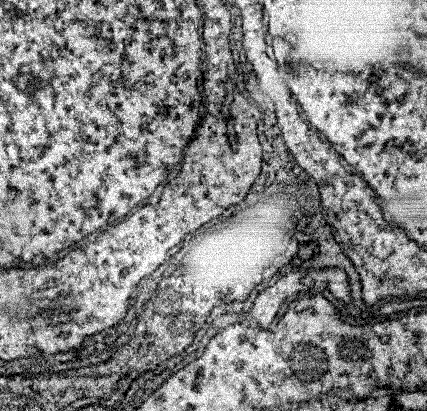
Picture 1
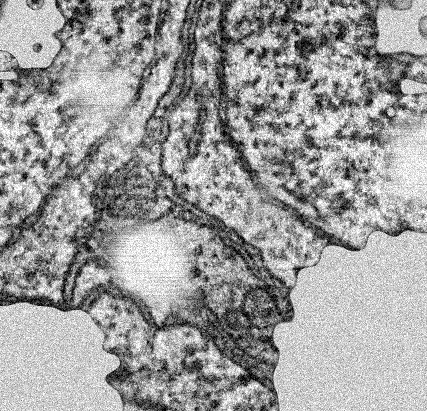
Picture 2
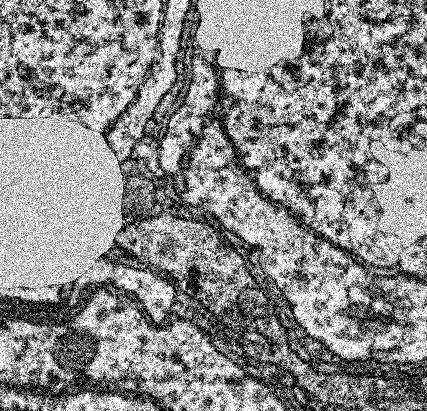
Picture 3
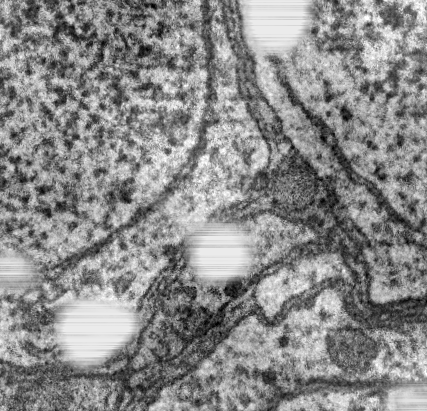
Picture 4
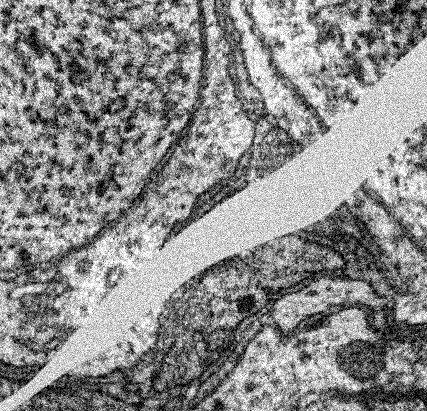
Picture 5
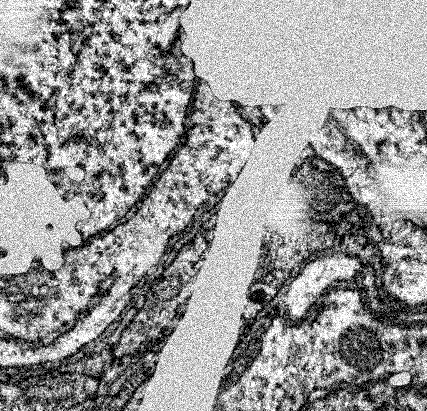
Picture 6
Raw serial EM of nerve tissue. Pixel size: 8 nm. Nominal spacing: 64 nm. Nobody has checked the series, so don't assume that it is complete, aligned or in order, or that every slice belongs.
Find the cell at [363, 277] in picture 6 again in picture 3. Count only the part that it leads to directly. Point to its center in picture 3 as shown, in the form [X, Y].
[156, 293]

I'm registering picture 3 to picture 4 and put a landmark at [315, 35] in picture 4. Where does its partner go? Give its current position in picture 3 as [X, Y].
[111, 35]

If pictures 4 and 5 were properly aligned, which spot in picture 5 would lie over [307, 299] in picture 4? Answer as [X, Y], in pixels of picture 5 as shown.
[323, 319]

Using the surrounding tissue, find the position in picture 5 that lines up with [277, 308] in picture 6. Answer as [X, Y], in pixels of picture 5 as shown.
[268, 315]

